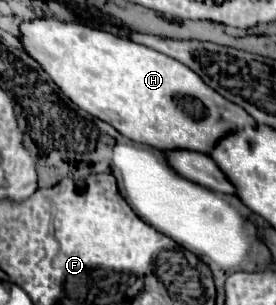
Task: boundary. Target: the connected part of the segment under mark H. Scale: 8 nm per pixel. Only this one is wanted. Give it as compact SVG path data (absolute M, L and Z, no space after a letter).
M38 18L34 22L22 24L22 44L26 52L30 52L30 56L38 60L38 64L42 64L50 78L62 88L62 92L66 92L66 96L74 100L74 104L78 104L86 112L92 112L92 116L108 122L120 134L134 142L148 144L164 152L194 150L210 154L224 136L236 132L242 126L256 124L244 108L232 104L224 96L218 96L218 92L204 84L204 80L196 72L190 72L190 68L178 64L178 60L170 60L170 56L162 56L160 52L154 52L132 40L110 36L110 32L86 28L84 24L66 24L60 20Z

